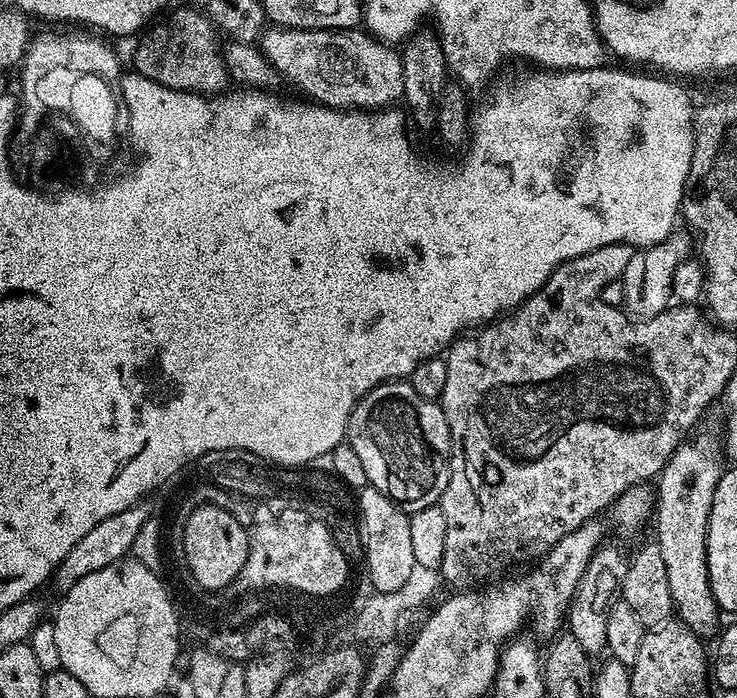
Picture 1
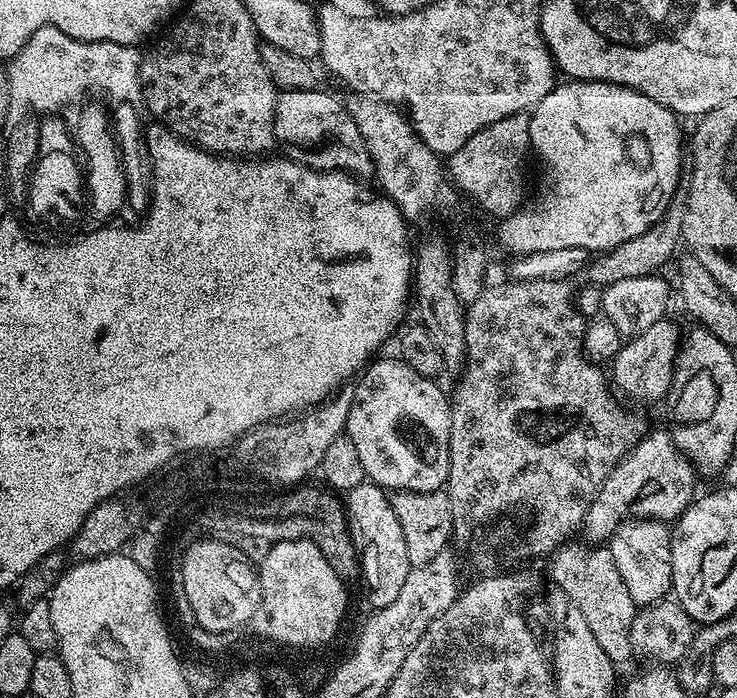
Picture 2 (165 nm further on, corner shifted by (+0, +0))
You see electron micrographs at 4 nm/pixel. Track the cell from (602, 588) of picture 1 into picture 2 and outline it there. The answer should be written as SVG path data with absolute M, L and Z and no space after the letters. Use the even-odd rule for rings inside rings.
M671 431L652 432L641 436L627 452L616 469L608 475L598 490L590 510L584 516L583 539L588 542L608 542L621 523L628 520L658 520L675 522L694 499L692 487L698 473L672 441Z

